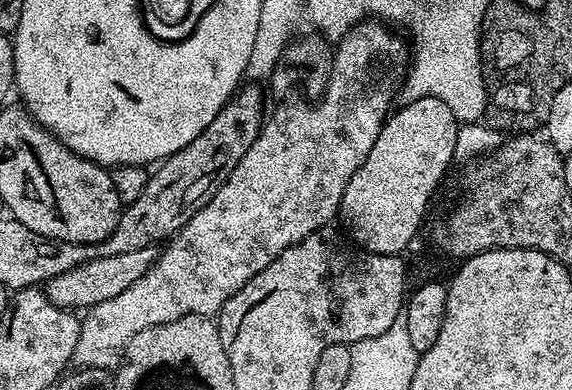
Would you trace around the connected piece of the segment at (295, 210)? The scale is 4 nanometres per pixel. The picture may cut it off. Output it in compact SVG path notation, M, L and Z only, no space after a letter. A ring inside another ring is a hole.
M365 19L351 28L340 39L339 47L332 56L333 70L324 97L318 103L301 103L305 105L281 103L274 113L272 110L271 116L262 124L255 143L251 143L247 155L238 163L235 171L231 171L229 179L215 190L213 198L189 218L181 232L164 246L147 275L131 283L127 297L115 295L115 299L94 305L81 317L81 334L73 352L74 366L112 370L124 358L129 340L139 335L139 331L159 323L171 323L171 319L179 319L188 313L204 317L220 314L227 299L231 299L239 287L255 279L263 267L283 255L287 247L324 230L328 226L325 224L338 216L343 191L351 175L359 171L363 159L367 159L371 147L375 147L375 139L394 108L393 97L395 101L407 65L406 42L404 45L395 34L388 33L384 28L388 29L377 19ZM126 301L129 301L129 321L121 321L121 304Z

